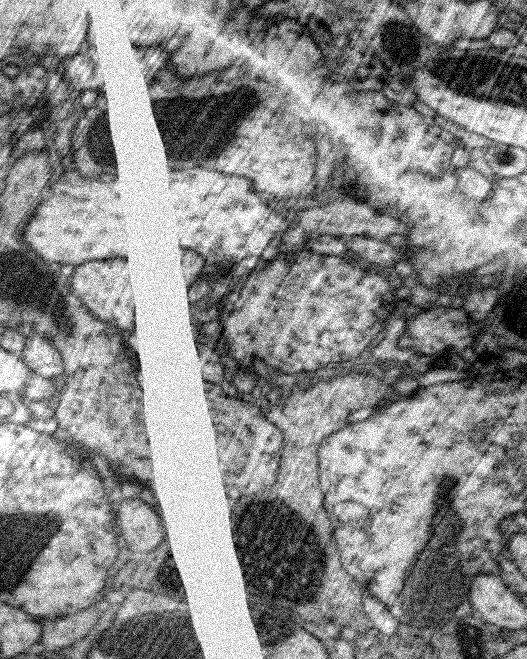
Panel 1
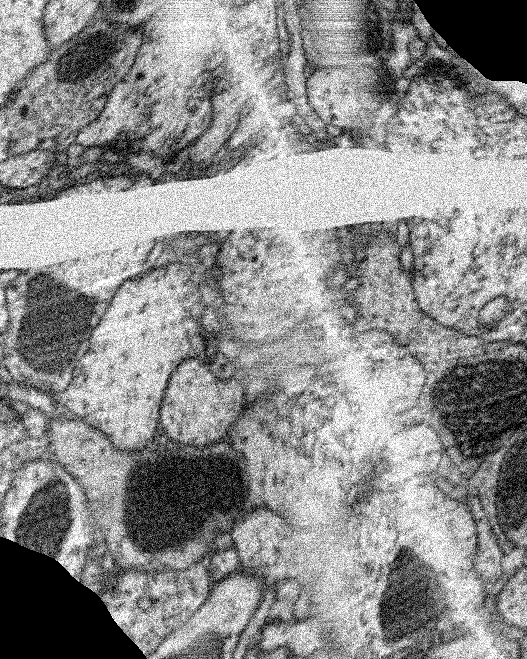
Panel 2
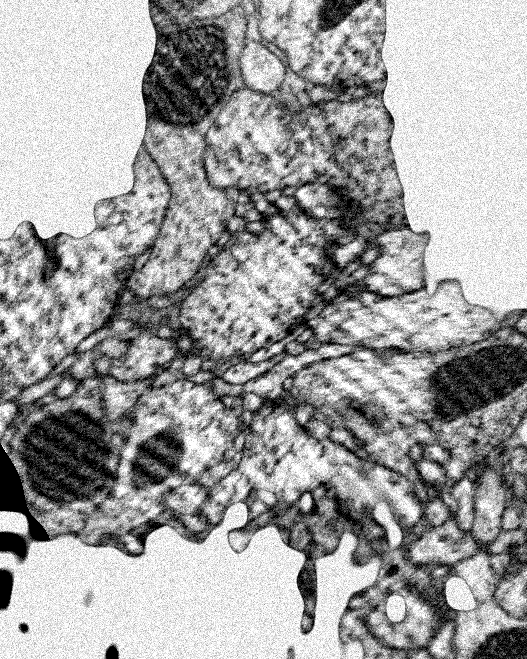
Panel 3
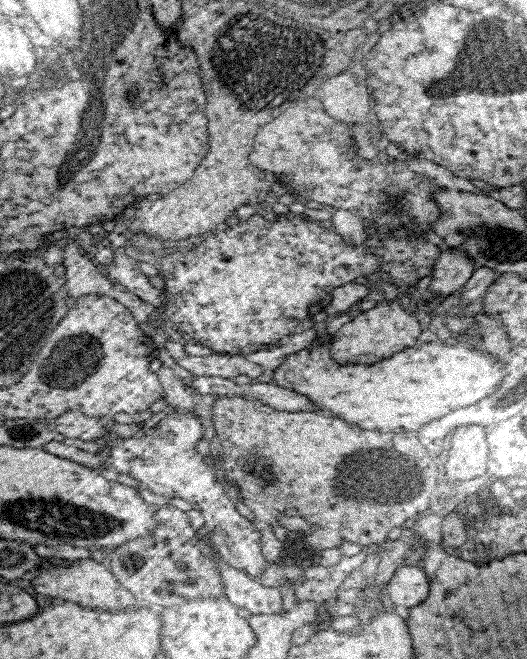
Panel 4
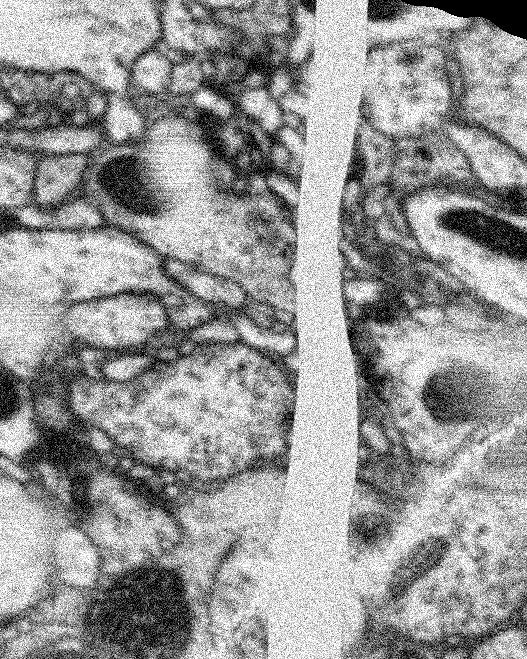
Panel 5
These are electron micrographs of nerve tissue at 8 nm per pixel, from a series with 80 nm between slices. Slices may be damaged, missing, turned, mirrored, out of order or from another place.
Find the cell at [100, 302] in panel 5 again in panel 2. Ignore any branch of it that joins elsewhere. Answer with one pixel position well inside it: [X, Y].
[198, 405]

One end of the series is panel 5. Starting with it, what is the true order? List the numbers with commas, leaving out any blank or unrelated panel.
5, 4, 3, 1, 2

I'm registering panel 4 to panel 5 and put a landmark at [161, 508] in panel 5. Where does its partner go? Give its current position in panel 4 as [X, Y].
[278, 175]

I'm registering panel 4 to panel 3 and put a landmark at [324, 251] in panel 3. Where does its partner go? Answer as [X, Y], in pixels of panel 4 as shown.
[326, 283]

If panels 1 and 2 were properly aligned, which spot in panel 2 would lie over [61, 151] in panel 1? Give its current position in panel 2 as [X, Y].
[42, 400]

